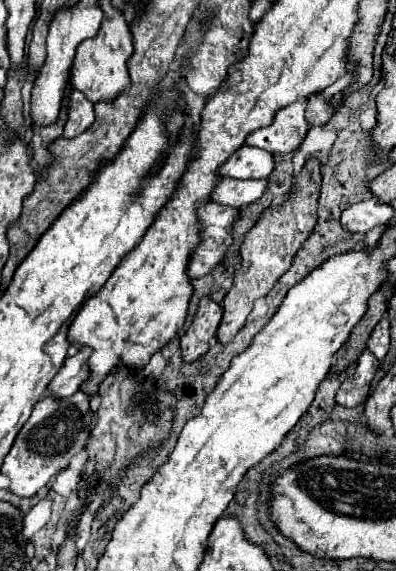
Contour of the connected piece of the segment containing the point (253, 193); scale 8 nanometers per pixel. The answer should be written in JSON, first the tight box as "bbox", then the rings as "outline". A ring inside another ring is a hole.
{"bbox":[212,178,268,206],"outline":[[[224,178],[212,196],[212,202],[220,202],[226,206],[248,206],[256,200],[260,200],[260,196],[264,194],[264,190],[268,188],[268,180],[232,180],[232,178]]]}

